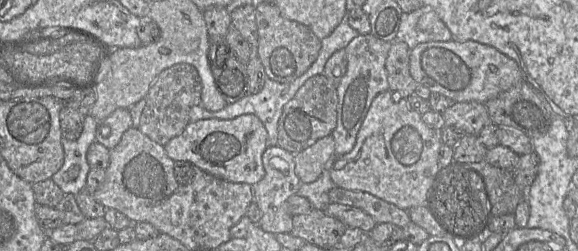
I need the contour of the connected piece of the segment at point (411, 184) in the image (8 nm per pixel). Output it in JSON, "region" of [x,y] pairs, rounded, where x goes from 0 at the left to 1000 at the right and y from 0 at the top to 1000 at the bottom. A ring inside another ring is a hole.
{"region":[[[668,359],[645,394],[619,522],[611,594],[593,618],[580,618],[566,669],[578,741],[635,765],[694,833],[706,837],[718,821],[737,817],[740,761],[761,677],[763,578],[760,522],[739,498],[730,458],[709,426],[702,390],[687,386],[675,359]]]}

